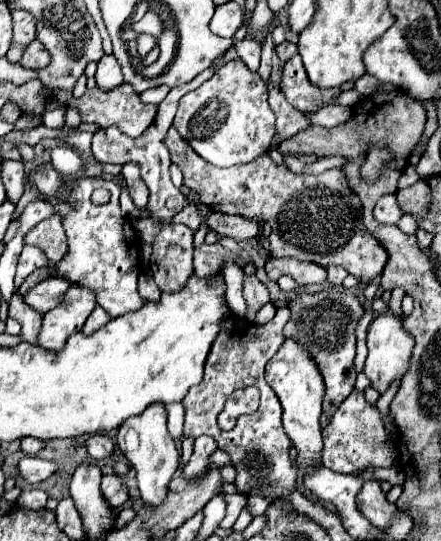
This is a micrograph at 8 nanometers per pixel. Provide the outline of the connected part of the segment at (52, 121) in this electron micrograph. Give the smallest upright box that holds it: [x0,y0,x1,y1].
[44,108,66,128]

